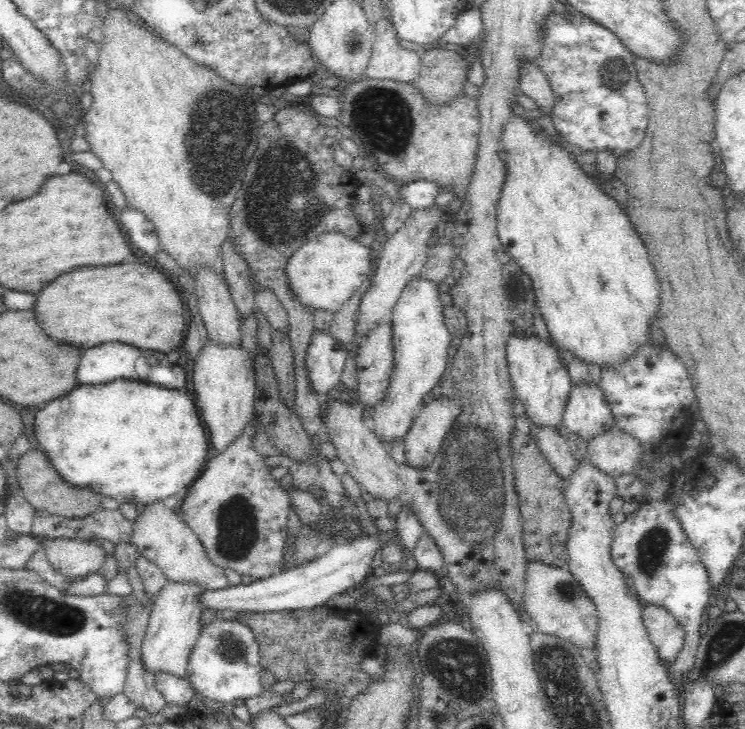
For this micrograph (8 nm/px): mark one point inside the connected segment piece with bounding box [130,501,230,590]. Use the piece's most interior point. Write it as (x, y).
(159, 533)

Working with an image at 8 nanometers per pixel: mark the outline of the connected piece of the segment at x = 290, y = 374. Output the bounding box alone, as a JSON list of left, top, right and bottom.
[269,330,298,412]

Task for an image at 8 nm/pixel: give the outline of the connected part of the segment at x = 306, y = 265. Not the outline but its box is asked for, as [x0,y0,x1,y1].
[286,232,375,313]

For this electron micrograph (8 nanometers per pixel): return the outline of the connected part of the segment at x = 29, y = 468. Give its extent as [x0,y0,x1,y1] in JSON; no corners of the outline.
[16,449,102,518]

